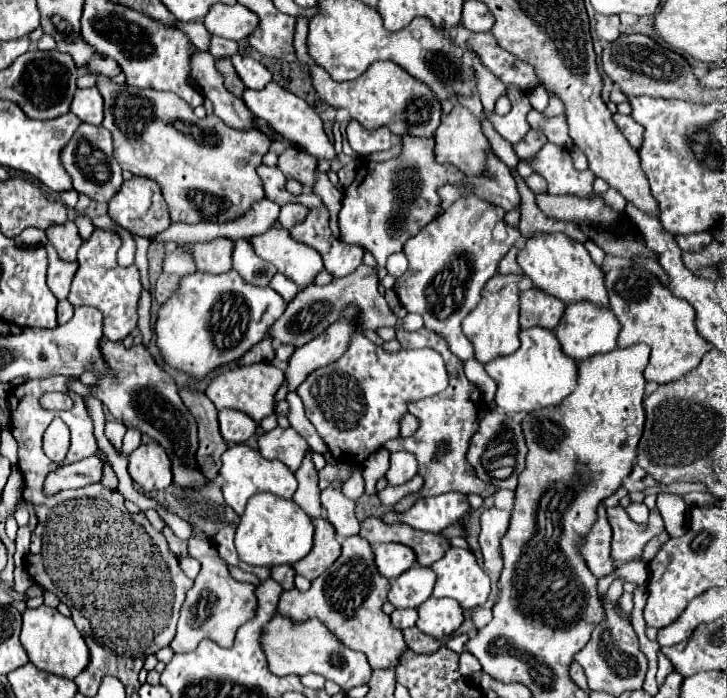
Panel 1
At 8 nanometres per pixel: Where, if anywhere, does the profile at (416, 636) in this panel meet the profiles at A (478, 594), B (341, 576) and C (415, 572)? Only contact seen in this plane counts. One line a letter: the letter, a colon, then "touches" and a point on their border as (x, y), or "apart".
A: apart
B: touches (404, 640)
C: apart

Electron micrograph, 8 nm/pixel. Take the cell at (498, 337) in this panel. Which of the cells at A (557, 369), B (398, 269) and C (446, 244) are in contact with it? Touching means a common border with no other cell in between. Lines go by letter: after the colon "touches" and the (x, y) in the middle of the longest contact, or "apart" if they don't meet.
A: touches (507, 354)
B: apart
C: touches (469, 313)

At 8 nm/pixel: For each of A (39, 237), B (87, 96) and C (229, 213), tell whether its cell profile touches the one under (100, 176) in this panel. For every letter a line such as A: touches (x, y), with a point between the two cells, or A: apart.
A: apart
B: touches (91, 123)
C: touches (112, 147)

